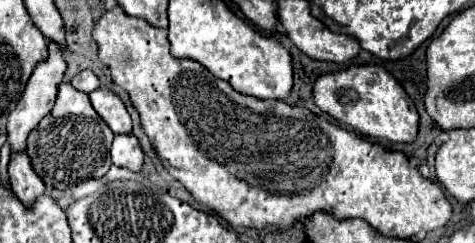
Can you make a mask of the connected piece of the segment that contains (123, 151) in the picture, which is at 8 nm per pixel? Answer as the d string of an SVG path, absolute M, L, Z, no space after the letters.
M133 134L115 136L109 152L115 166L123 166L133 172L139 172L143 166L143 150L139 146L139 140Z

